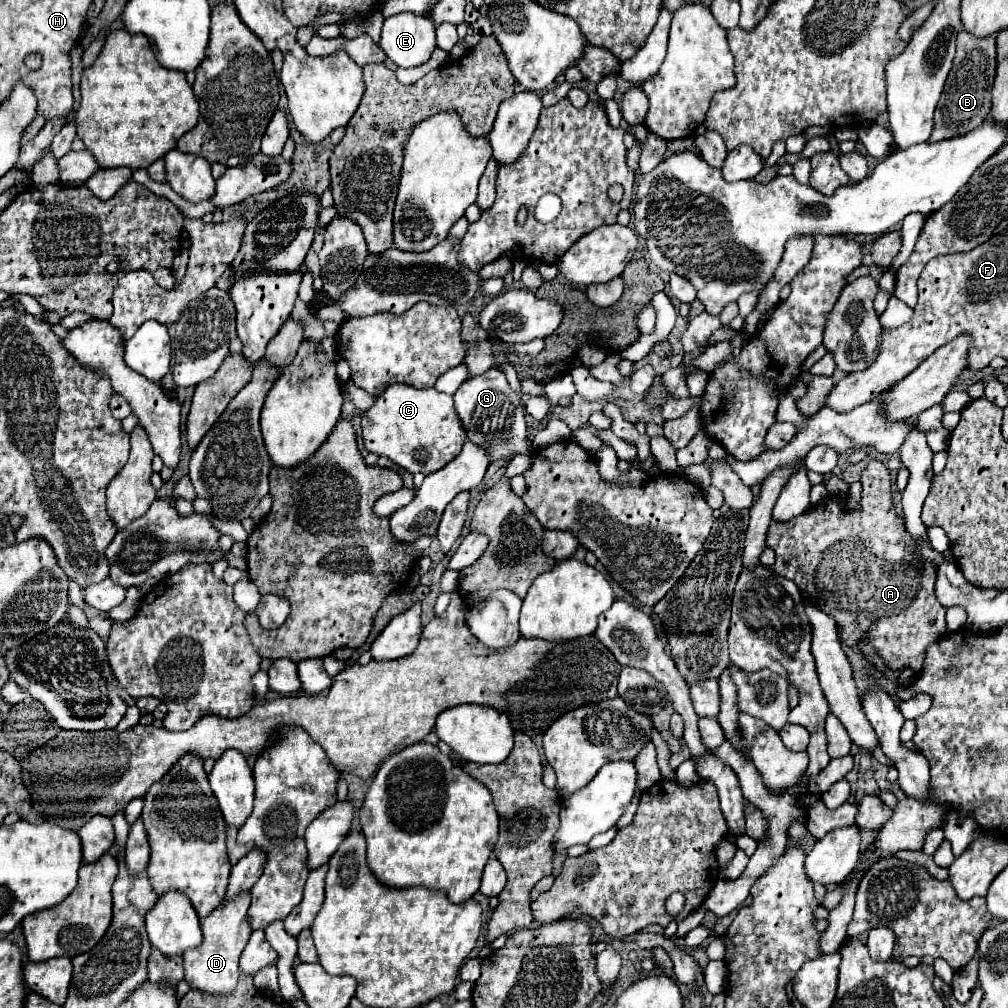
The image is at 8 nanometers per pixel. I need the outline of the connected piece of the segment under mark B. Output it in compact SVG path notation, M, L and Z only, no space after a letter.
M962 29L958 33L956 57L934 115L934 131L930 137L932 143L964 135L970 129L980 127L982 121L986 121L992 109L994 73L996 73L996 37L970 37L970 33Z

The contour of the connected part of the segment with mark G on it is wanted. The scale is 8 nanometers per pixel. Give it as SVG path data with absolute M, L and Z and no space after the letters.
M500 369L484 371L464 381L454 393L454 407L464 423L468 439L490 451L492 461L510 459L520 453L528 453L528 435L524 423L524 409L518 395L510 389L506 375Z

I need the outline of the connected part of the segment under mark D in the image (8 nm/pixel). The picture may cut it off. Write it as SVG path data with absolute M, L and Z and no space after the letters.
M242 891L232 899L224 899L208 917L200 919L204 941L198 949L190 949L182 955L186 981L192 987L210 995L222 995L222 993L234 991L240 975L238 961L252 933L250 921L246 921L248 907L250 907L250 891Z

